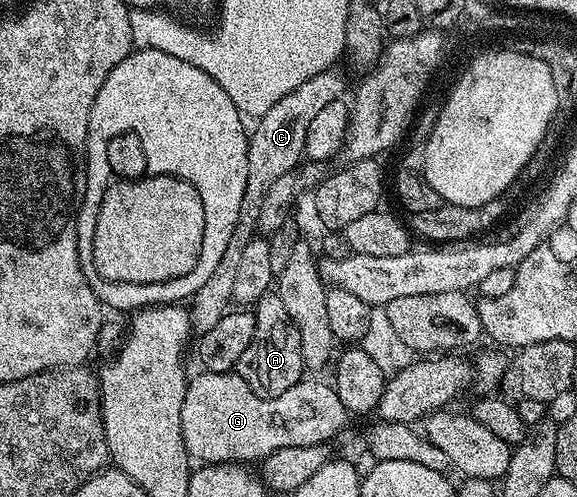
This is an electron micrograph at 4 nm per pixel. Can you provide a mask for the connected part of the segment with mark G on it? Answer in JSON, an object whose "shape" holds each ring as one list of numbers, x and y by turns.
{"shape":[[200,371,187,382,183,408,181,409,181,435,184,437,186,452,197,462,229,463,248,461,261,462,276,449,298,448,304,445,314,445,331,442,344,427,349,412,346,412,333,384,327,380,316,381,314,377,304,377,291,389,286,389,278,397,263,399,252,389,236,371,212,373]]}

